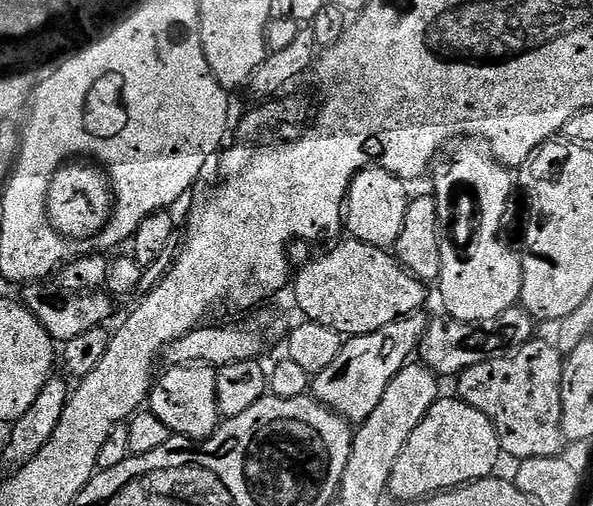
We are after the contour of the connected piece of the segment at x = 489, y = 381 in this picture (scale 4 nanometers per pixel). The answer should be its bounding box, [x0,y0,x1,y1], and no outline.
[455,337,566,460]

